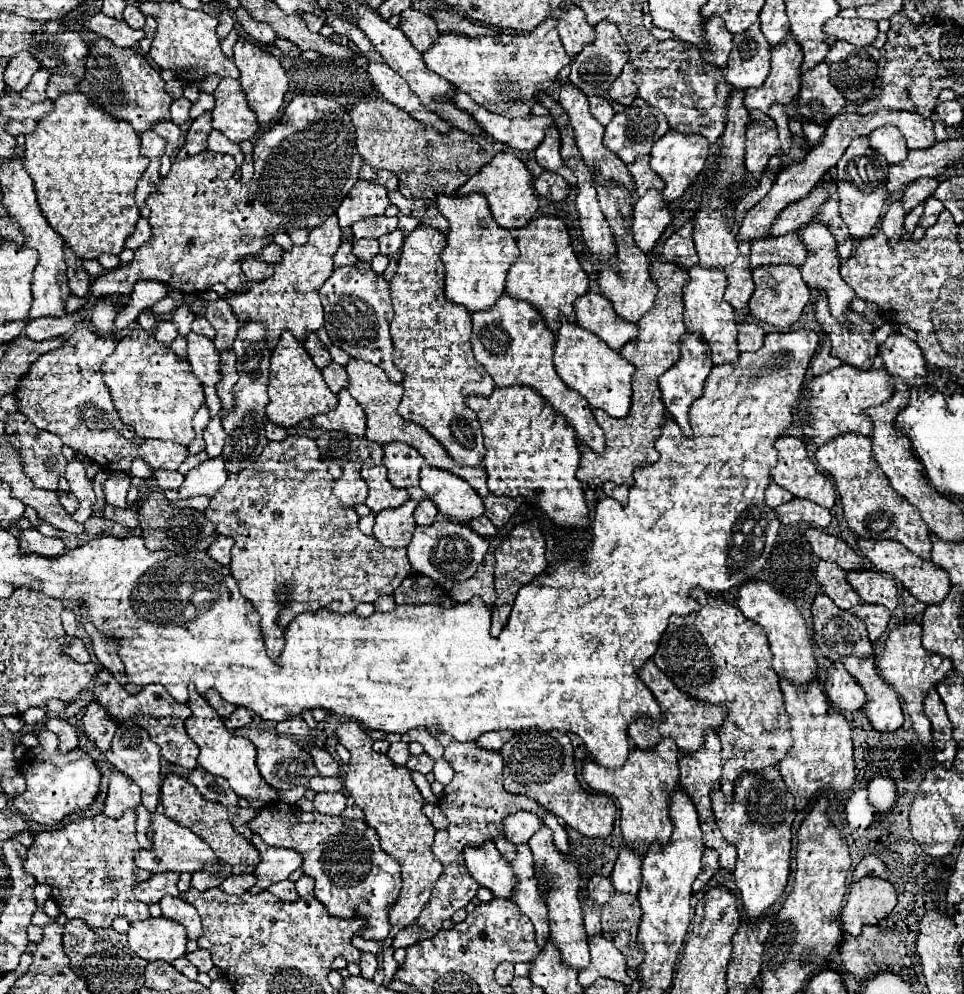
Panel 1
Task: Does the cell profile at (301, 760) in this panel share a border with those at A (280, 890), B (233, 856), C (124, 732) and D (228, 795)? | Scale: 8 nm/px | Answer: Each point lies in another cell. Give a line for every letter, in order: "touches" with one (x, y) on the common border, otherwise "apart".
A: apart
B: apart
C: apart
D: apart

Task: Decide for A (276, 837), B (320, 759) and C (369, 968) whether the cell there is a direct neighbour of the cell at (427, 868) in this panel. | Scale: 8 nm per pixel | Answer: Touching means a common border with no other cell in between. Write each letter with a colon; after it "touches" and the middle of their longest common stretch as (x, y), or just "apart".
A: touches (398, 871)
B: touches (338, 761)
C: touches (369, 952)

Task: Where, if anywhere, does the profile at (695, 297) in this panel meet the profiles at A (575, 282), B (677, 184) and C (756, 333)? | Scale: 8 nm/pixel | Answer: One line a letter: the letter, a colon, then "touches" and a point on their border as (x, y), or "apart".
A: apart
B: apart
C: touches (736, 337)

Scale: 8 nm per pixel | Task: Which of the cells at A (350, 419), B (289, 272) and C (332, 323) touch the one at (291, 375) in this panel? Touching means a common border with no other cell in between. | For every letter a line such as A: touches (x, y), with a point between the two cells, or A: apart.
A: touches (327, 410)
B: touches (291, 334)
C: apart

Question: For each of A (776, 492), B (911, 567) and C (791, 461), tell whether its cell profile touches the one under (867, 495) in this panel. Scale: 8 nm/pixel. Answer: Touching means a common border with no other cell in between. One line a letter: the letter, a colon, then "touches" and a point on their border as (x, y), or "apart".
A: apart
B: touches (897, 542)
C: touches (828, 477)

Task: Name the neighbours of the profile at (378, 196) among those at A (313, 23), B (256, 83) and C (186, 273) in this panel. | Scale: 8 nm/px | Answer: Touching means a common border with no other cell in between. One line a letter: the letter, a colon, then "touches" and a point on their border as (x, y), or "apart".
A: apart
B: apart
C: touches (345, 196)

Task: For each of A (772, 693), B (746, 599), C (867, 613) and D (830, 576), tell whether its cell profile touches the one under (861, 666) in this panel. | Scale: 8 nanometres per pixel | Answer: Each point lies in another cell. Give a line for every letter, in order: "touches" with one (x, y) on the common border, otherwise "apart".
A: apart
B: touches (811, 640)
C: touches (864, 624)
D: touches (834, 602)

